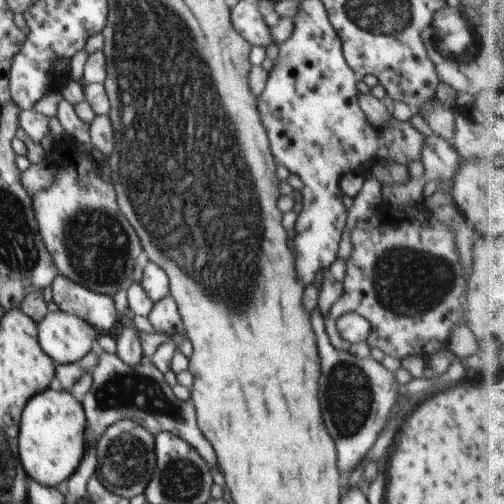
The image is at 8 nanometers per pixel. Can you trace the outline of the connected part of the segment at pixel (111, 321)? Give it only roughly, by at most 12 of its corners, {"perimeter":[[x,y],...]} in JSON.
{"perimeter":[[60,274],[51,288],[61,311],[109,334],[121,316],[110,295]]}

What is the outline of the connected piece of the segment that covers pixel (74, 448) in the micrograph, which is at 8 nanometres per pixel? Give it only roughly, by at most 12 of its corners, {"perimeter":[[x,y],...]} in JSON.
{"perimeter":[[51,388],[22,411],[29,480],[64,487],[82,460],[87,418]]}

